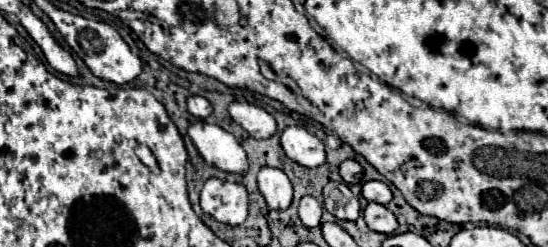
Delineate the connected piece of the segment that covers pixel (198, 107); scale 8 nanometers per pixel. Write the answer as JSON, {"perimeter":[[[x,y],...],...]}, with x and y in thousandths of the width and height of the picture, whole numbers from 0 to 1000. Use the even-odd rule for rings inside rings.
{"perimeter":[[[347,385],[343,393],[343,449],[361,474],[361,482],[376,482],[383,457],[387,457],[387,425],[376,393],[365,393],[365,385]]]}

